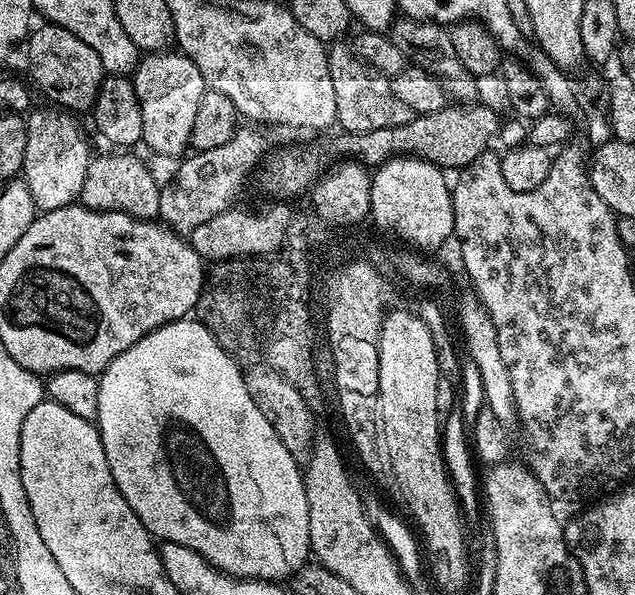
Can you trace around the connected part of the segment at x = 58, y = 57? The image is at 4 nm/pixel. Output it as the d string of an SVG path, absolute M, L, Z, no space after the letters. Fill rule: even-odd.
M42 23L42 28L34 27L27 37L29 44L29 72L33 75L32 83L37 83L36 91L46 96L46 101L60 106L73 114L88 113L99 94L101 81L107 73L99 54L83 42L71 30L58 24Z

